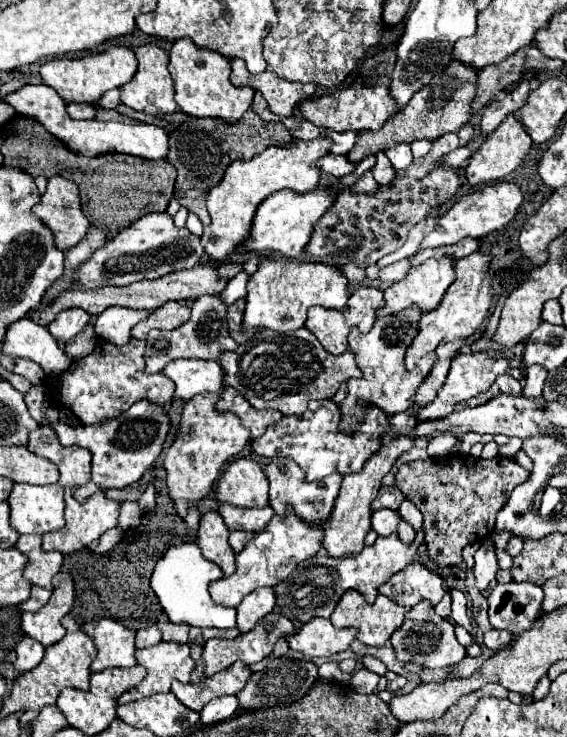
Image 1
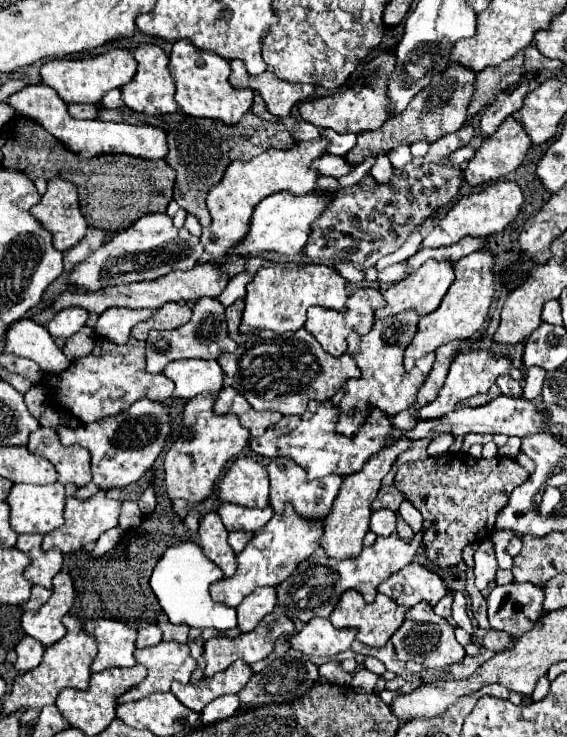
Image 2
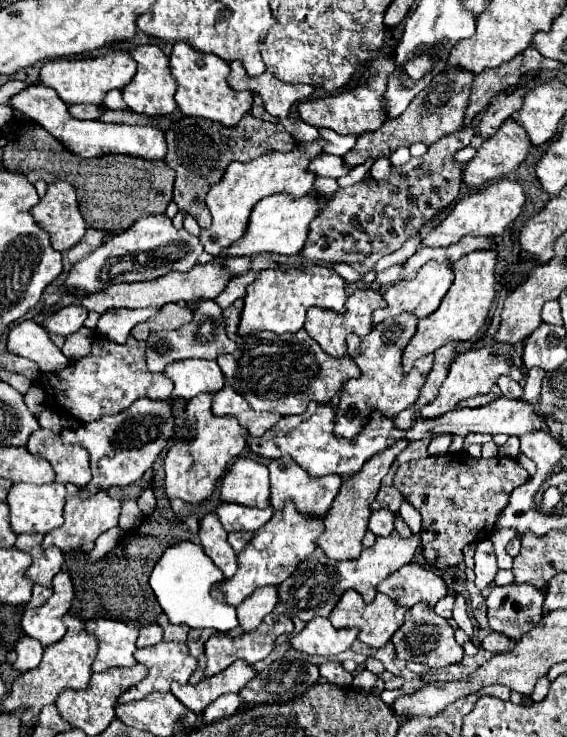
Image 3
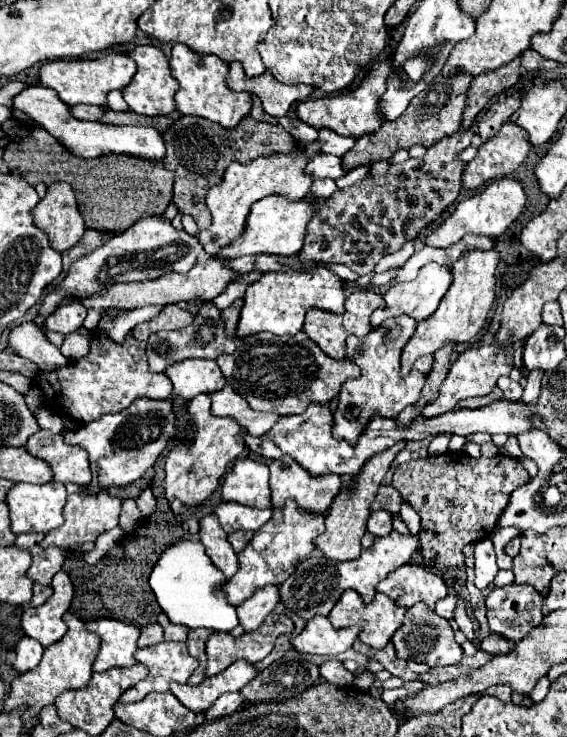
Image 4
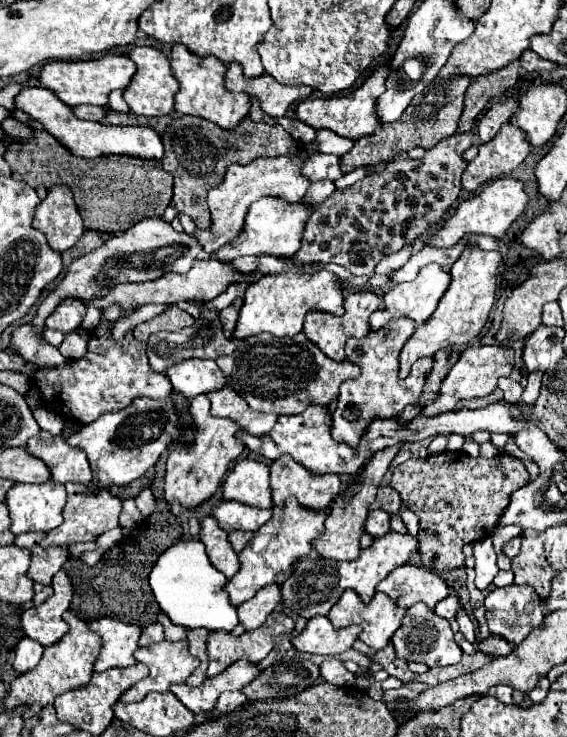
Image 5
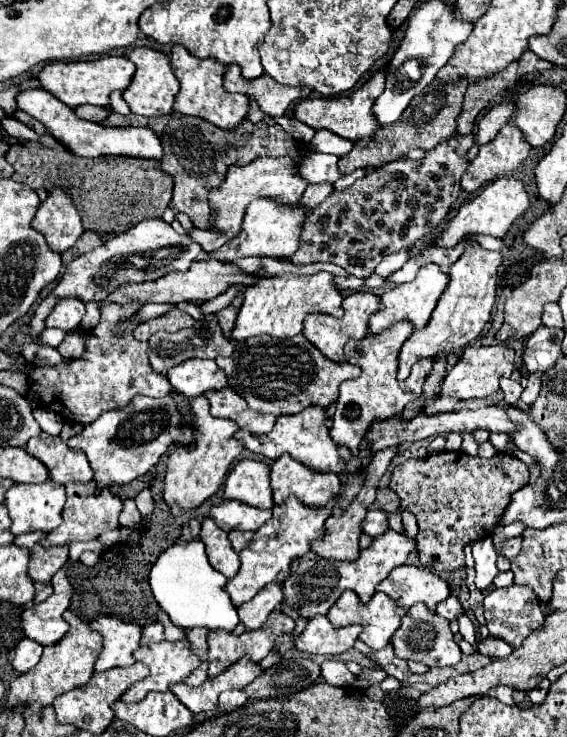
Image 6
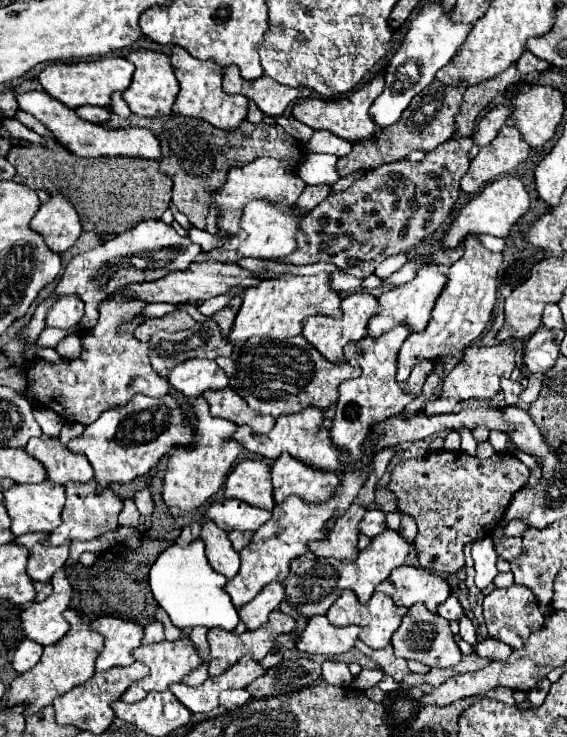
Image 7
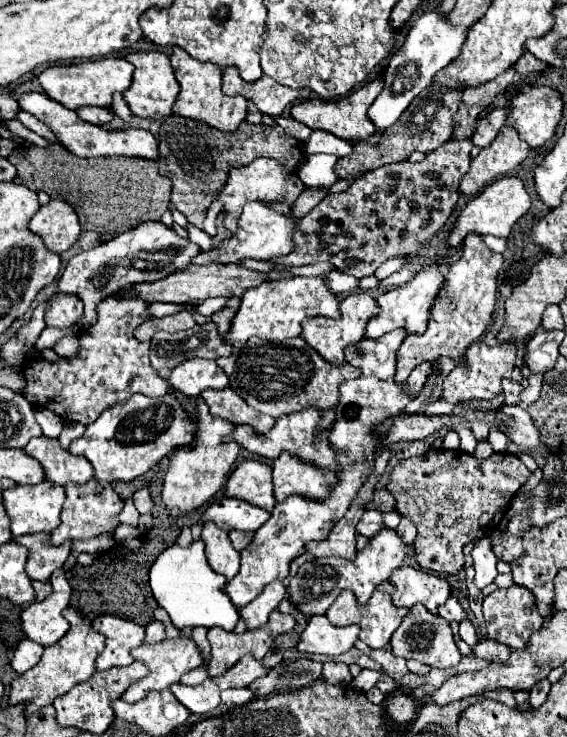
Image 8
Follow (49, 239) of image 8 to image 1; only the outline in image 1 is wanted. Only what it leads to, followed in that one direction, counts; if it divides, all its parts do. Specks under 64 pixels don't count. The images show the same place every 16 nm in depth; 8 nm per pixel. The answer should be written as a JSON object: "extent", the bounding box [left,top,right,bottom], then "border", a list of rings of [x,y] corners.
{"extent":[34,176,90,252],"border":[[[52,176],[48,180],[46,192],[34,206],[34,212],[54,232],[56,246],[64,252],[76,246],[90,228],[90,220],[80,208],[80,192],[76,182],[62,176]]]}

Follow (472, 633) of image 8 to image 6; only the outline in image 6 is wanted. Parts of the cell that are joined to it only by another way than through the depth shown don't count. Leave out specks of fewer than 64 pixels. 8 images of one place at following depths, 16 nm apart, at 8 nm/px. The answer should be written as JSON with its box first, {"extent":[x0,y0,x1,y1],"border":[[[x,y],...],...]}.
{"extent":[458,612,476,644],"border":[[[460,612],[460,616],[458,616],[458,626],[460,626],[460,634],[462,634],[470,644],[476,644],[474,624],[472,624],[472,620],[470,620],[464,612]]]}

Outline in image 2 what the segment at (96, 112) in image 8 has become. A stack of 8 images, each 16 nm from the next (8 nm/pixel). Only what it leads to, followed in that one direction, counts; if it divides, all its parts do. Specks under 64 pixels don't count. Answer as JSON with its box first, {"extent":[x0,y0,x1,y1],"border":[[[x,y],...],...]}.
{"extent":[68,104,98,120],"border":[[[70,104],[68,106],[68,114],[80,120],[92,120],[96,118],[96,112],[98,112],[98,106],[94,104]]]}

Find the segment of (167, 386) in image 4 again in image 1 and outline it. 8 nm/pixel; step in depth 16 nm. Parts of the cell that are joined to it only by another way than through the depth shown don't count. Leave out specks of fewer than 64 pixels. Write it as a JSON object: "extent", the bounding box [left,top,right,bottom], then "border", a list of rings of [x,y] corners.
{"extent":[52,340,176,426],"border":[[[130,340],[130,344],[126,346],[98,342],[96,350],[90,356],[76,360],[72,368],[68,368],[68,372],[58,378],[52,378],[62,386],[62,404],[68,406],[80,418],[82,424],[100,426],[102,422],[126,412],[138,400],[150,400],[152,404],[170,402],[174,398],[176,386],[164,374],[146,376],[144,366],[140,364],[140,356],[144,356],[142,340]]]}

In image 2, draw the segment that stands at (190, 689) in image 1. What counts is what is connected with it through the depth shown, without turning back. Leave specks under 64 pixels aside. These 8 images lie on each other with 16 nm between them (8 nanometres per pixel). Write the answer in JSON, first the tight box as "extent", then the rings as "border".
{"extent":[172,660,254,712],"border":[[[236,660],[230,668],[218,672],[210,678],[202,678],[198,684],[172,682],[172,694],[176,694],[176,698],[186,708],[200,712],[210,700],[224,696],[224,694],[240,692],[252,674],[254,672],[250,670],[248,664],[244,664],[242,660]]]}

